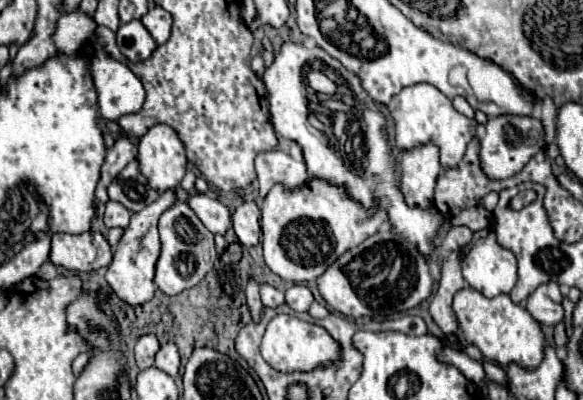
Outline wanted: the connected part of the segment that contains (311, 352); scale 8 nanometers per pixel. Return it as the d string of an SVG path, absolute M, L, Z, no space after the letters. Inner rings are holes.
M276 315L268 323L260 351L262 351L262 357L266 359L266 363L282 373L314 371L318 367L328 367L328 365L336 363L342 355L340 343L324 327L320 327L316 323L300 321L290 315Z

